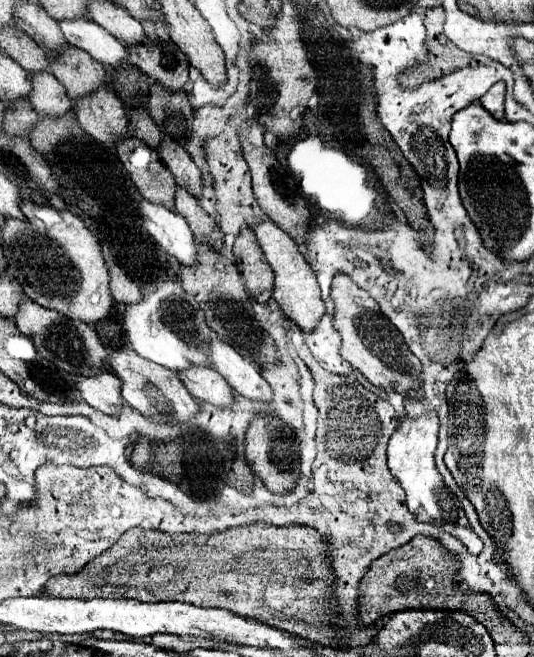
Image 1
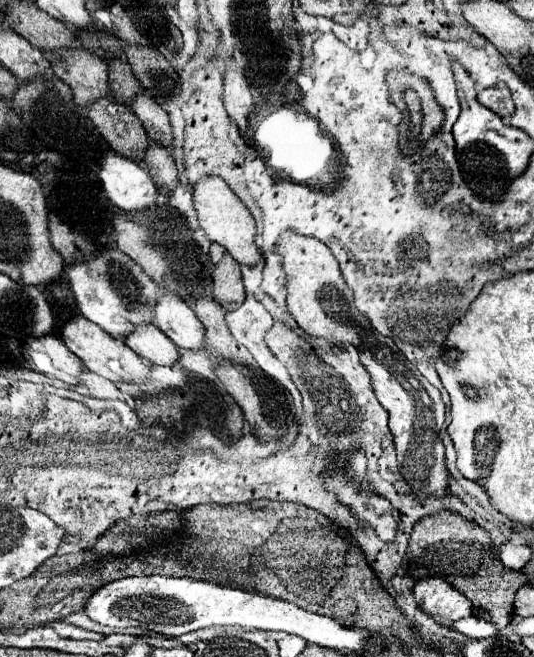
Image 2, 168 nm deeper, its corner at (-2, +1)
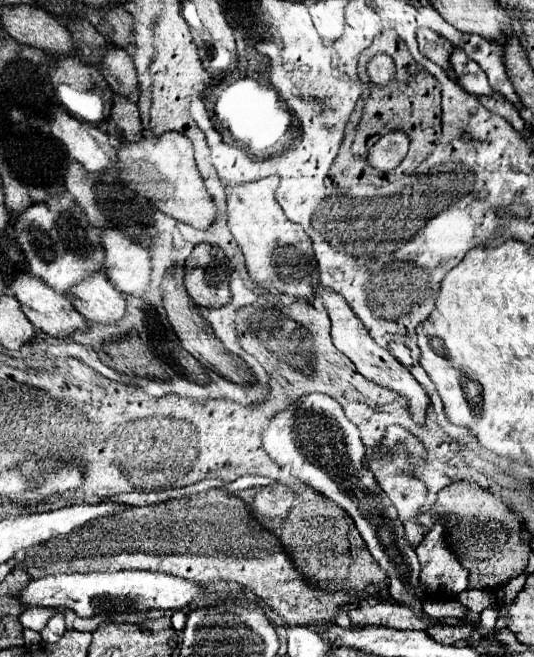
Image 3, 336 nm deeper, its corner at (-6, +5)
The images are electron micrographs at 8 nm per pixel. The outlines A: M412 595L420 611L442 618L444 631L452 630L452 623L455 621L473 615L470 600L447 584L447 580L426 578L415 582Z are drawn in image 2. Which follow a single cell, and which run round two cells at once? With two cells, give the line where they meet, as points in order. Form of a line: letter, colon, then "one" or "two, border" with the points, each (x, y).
A: one

